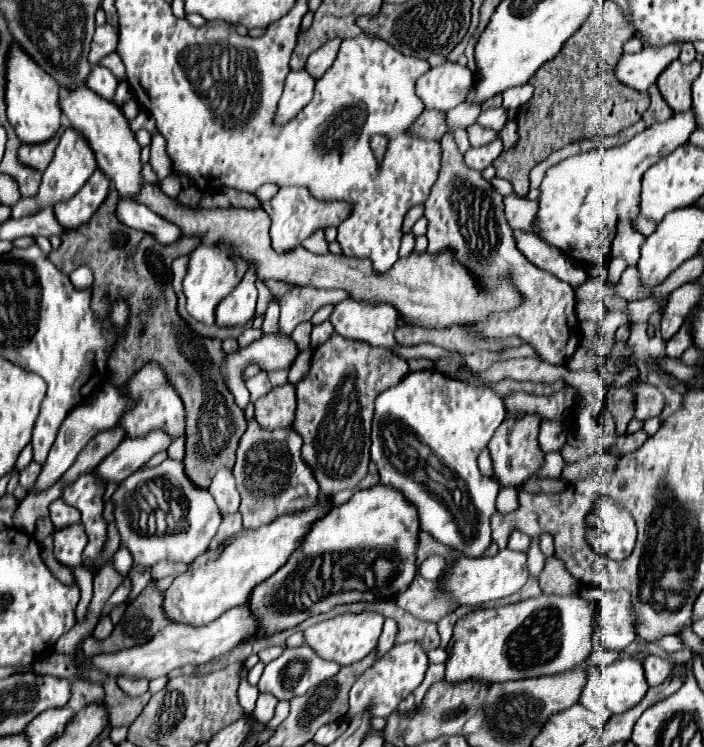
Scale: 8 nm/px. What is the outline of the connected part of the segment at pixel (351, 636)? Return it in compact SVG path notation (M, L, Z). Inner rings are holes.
M346 612L306 628L304 636L306 636L306 644L312 646L322 658L334 660L340 666L348 666L356 660L362 660L366 654L370 654L376 648L378 638L382 634L382 624L384 624L384 616L378 612L360 612L360 614Z

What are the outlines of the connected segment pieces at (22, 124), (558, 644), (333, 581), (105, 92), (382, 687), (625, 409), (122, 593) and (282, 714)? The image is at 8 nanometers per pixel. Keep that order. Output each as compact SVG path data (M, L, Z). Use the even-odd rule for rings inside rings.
M12 42L6 56L6 114L18 138L26 144L40 144L56 134L60 128L60 84L30 58L16 42Z
M550 594L550 596L538 596L538 598L530 598L530 600L522 600L516 604L508 604L508 606L500 606L500 608L490 608L490 610L474 610L470 614L466 614L464 618L460 618L454 626L454 634L452 634L452 644L446 648L448 652L448 660L446 660L446 680L448 682L468 682L468 680L478 680L478 682L508 682L508 680L522 680L522 678L536 678L536 676L546 676L546 674L558 674L558 672L566 672L576 668L578 664L582 664L590 652L592 652L592 618L596 616L596 606L592 602L582 600L580 596L558 596L558 594Z
M376 484L372 488L358 490L346 504L334 506L326 516L316 520L310 532L300 540L300 546L290 554L286 564L252 590L248 598L248 610L258 622L256 638L272 636L294 628L310 616L330 612L338 604L394 598L404 588L408 588L416 574L414 552L418 542L418 530L420 526L416 508L406 502L396 488Z
M102 66L92 68L86 84L88 84L90 90L94 90L96 94L100 94L106 100L112 100L114 94L116 94L116 88L118 88L116 76L108 68L102 68Z
M418 642L396 644L392 650L388 650L388 654L384 654L372 668L368 668L354 682L354 686L350 690L348 716L356 718L356 716L362 716L368 712L370 716L388 718L398 708L398 704L420 686L420 682L424 680L426 668L428 668L428 658Z
M626 386L612 388L612 390L608 390L606 404L608 404L608 410L610 410L614 424L616 424L616 436L626 434L626 426L634 418L634 396L632 392Z
M129 576L125 578L125 583L123 583L114 591L112 596L109 598L108 602L106 602L102 614L102 616L107 616L110 613L110 610L118 604L121 604L122 602L125 602L131 589L131 580Z
M280 701L278 704L278 708L276 708L276 714L274 714L274 718L268 722L268 728L276 728L280 722L284 722L284 718L288 716L288 712L290 712L290 702L289 701Z

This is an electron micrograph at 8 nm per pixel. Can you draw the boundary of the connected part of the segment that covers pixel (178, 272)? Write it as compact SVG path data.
M182 256L182 258L176 258L172 262L172 274L174 274L174 290L180 292L182 290L182 280L186 276L186 270L188 270L188 256Z

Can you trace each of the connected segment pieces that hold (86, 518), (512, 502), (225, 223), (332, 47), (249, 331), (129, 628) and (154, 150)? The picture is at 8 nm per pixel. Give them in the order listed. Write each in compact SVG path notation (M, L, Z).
M92 472L82 474L74 484L66 486L62 492L64 502L80 510L81 524L88 535L88 543L83 552L85 566L98 562L102 544L106 540L106 522L102 518L102 494L104 482L98 480Z
M508 486L508 488L502 488L500 492L498 492L498 498L496 498L496 508L498 508L498 512L502 512L502 514L508 514L508 512L512 512L512 510L516 510L516 506L518 506L518 490L516 488L512 488L512 486Z
M142 182L140 192L134 198L136 202L148 206L152 212L160 214L162 218L174 222L182 228L186 236L198 236L202 244L216 246L224 244L230 248L232 254L244 258L248 262L248 268L256 268L258 280L284 280L288 284L296 286L316 286L316 288L342 288L348 290L348 294L358 302L380 302L380 304L392 304L402 318L406 318L410 324L416 326L428 326L428 328L448 328L448 326L464 326L476 320L482 320L490 312L508 310L512 306L520 304L520 294L510 284L510 280L504 280L492 294L486 294L478 288L476 280L464 266L460 266L452 252L442 254L410 254L406 258L400 258L388 274L376 274L368 262L358 258L348 258L344 254L314 254L308 252L302 246L296 246L288 252L276 252L270 244L270 216L264 208L256 210L244 210L244 208L190 208L180 204L176 198L166 196L158 184Z
M334 38L330 42L326 42L322 48L318 48L316 52L310 54L308 62L306 62L306 72L312 76L312 78L320 78L334 62L336 54L338 54L338 48L340 48L340 38Z
M246 328L246 330L242 332L242 336L238 338L238 344L240 344L240 346L248 346L250 342L254 342L254 340L260 338L260 336L264 336L264 332L262 332L260 328Z
M146 588L124 612L122 620L114 626L112 634L106 640L98 640L94 636L88 636L82 642L82 652L86 656L98 654L98 652L116 652L132 646L140 646L156 634L156 630L162 630L170 622L164 618L162 610L162 592L154 588Z
M156 134L152 138L152 144L150 144L150 166L152 166L154 174L158 176L158 180L166 178L172 172L172 162L170 162L170 156L166 152L166 142L164 142L162 134Z

